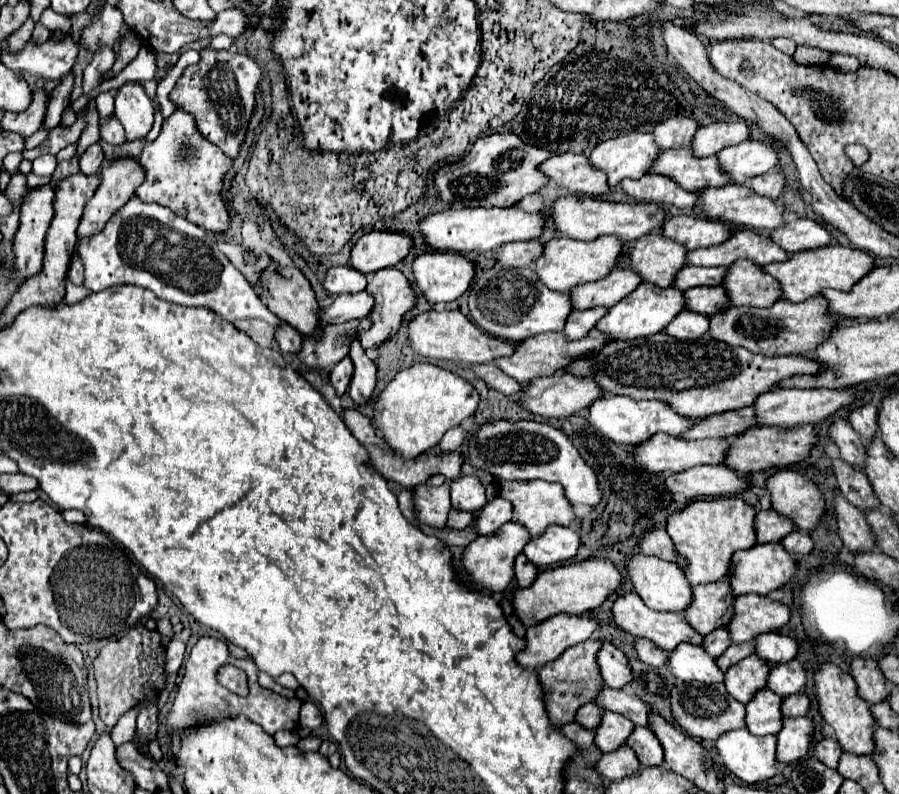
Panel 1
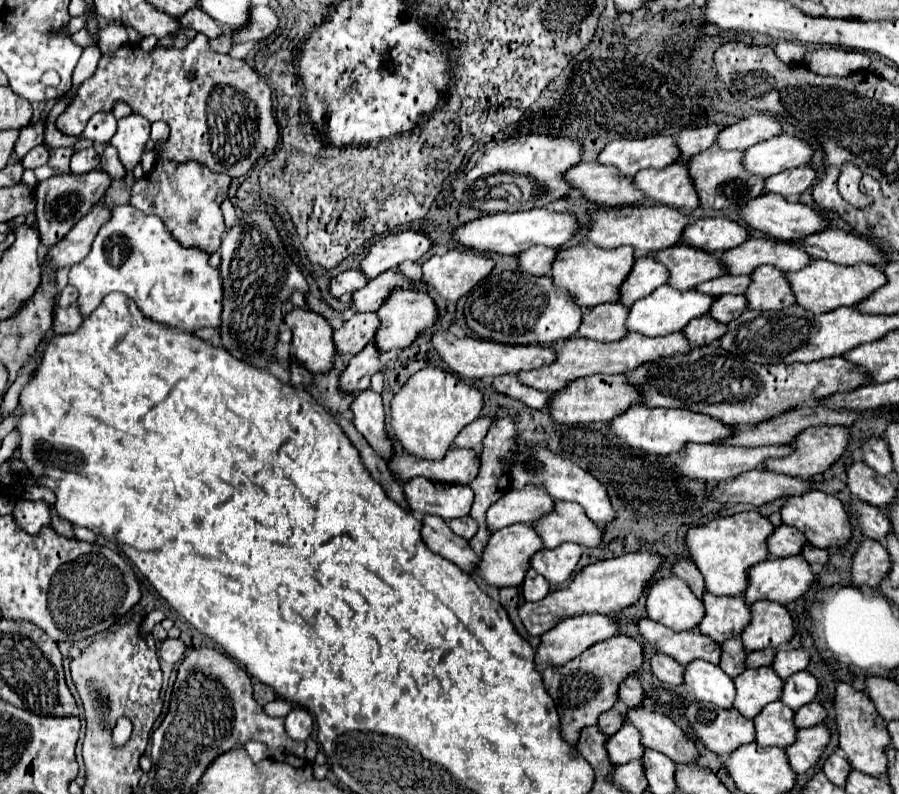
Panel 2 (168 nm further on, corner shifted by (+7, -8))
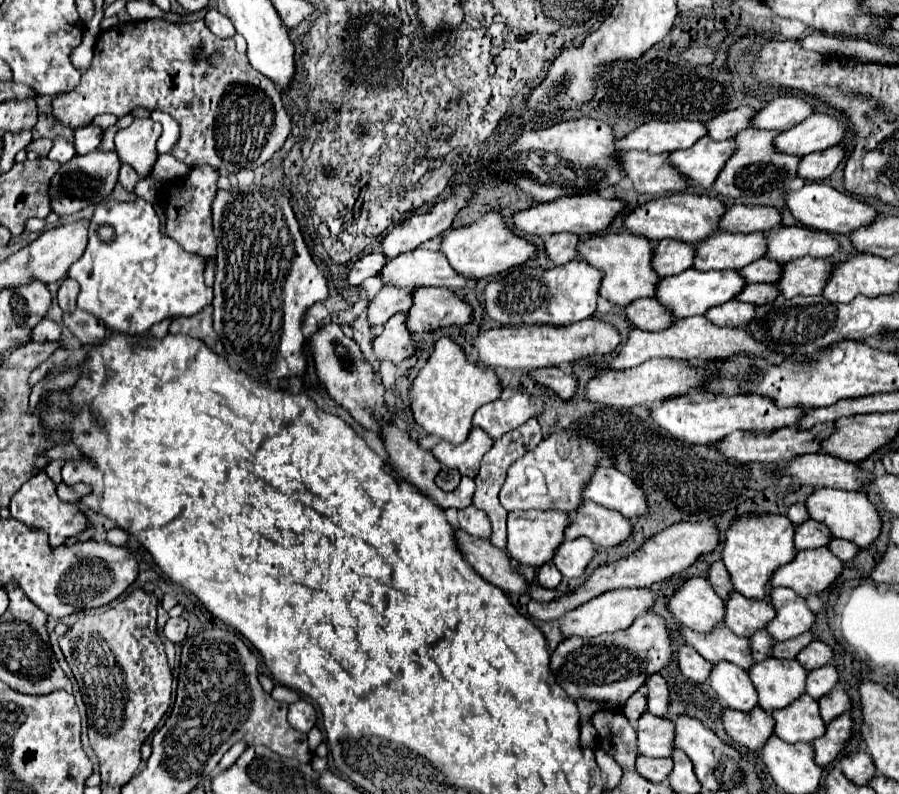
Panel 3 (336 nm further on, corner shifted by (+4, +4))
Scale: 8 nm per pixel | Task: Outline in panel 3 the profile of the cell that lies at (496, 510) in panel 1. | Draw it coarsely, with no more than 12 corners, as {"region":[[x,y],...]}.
{"region":[[556,432],[508,470],[500,504],[574,512],[604,450]]}

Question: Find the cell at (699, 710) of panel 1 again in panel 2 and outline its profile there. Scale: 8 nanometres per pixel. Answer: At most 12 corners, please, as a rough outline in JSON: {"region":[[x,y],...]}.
{"region":[[691,704],[685,716],[719,756],[755,742],[755,724],[733,708]]}

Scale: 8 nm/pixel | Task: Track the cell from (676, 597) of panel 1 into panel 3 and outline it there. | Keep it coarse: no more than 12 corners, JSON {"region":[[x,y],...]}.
{"region":[[702,576],[684,580],[668,600],[690,630],[710,632],[724,600]]}

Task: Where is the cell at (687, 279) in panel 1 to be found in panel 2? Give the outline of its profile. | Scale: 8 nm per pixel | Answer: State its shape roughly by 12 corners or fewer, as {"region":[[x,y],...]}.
{"region":[[721,276],[695,290],[711,296],[743,294],[749,276]]}

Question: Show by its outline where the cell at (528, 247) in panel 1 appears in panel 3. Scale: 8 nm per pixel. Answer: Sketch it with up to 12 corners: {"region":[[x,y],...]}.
{"region":[[552,234],[544,242],[552,264],[576,258],[576,234]]}

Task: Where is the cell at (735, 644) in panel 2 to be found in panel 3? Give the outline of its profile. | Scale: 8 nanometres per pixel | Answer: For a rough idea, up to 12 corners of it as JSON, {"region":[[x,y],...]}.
{"region":[[766,630],[754,632],[748,638],[752,660],[770,656],[774,640]]}

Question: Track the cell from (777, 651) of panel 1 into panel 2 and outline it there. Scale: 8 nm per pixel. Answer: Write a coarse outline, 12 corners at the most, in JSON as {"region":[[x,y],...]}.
{"region":[[777,652],[773,670],[787,676],[809,666],[809,652]]}

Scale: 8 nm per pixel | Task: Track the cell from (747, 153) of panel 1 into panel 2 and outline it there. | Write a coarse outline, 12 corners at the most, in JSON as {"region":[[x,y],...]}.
{"region":[[781,134],[745,150],[743,166],[773,176],[809,164],[815,148]]}

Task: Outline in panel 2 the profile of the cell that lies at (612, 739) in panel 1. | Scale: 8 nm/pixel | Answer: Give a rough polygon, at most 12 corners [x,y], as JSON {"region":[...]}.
{"region":[[633,724],[607,740],[613,764],[643,758],[645,746]]}

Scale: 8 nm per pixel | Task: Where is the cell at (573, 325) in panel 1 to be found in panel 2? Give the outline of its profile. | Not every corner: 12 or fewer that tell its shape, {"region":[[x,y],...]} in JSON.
{"region":[[623,304],[591,308],[579,326],[583,338],[611,342],[627,334]]}

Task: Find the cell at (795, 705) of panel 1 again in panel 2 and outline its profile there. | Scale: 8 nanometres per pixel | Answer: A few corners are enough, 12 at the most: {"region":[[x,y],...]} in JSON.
{"region":[[815,700],[795,712],[797,728],[817,726],[827,718]]}

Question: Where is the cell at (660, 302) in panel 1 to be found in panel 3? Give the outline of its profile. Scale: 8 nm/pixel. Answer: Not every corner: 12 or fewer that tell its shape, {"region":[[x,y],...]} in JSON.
{"region":[[684,270],[656,284],[674,318],[704,314],[746,284],[738,272]]}

